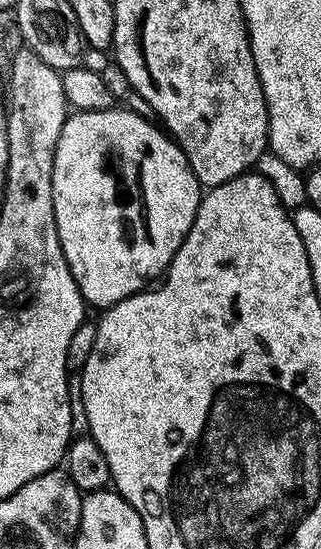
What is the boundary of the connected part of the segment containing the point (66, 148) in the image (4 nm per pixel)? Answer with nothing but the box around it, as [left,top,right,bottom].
[51,104,199,308]

